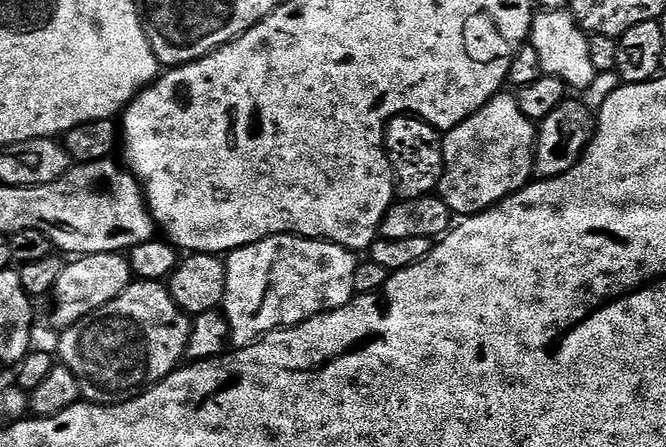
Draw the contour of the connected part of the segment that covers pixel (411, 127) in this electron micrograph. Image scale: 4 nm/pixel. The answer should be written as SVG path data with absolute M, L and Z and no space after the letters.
M411 114L395 116L384 130L384 138L388 150L388 161L392 167L392 179L396 182L396 196L401 200L409 200L433 195L439 189L440 179L444 173L444 141L435 126Z

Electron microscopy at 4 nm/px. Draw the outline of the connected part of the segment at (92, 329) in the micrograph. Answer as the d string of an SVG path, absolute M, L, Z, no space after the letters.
M133 279L132 284L114 298L114 302L106 302L106 306L98 306L86 318L74 322L72 328L63 329L60 336L60 360L63 367L74 374L80 387L80 395L89 404L117 403L118 396L112 392L128 394L133 390L144 390L160 380L164 380L171 372L181 367L188 351L192 317L183 312L168 293L167 283L158 280Z

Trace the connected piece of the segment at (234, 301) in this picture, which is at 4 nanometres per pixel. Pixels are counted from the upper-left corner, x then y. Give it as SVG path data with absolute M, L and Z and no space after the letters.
M267 236L256 244L227 253L224 265L226 294L222 311L232 331L232 344L236 348L244 348L269 332L292 328L303 320L346 306L357 295L354 286L357 263L357 253L351 252L349 248L332 244L329 240L312 240L308 236Z

